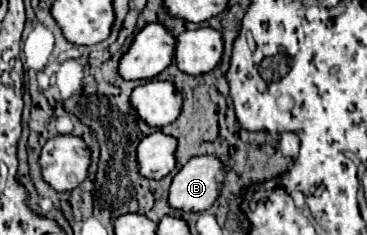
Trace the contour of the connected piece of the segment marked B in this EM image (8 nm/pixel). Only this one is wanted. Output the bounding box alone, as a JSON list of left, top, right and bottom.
[170,156,226,212]

